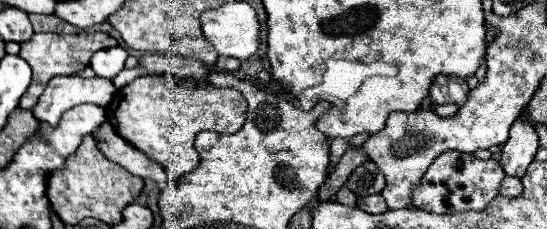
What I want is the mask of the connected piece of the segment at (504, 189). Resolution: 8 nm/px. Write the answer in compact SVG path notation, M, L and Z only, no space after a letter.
M507 176L501 184L501 194L507 196L507 198L515 198L523 192L523 184L521 184L521 178L511 178Z

